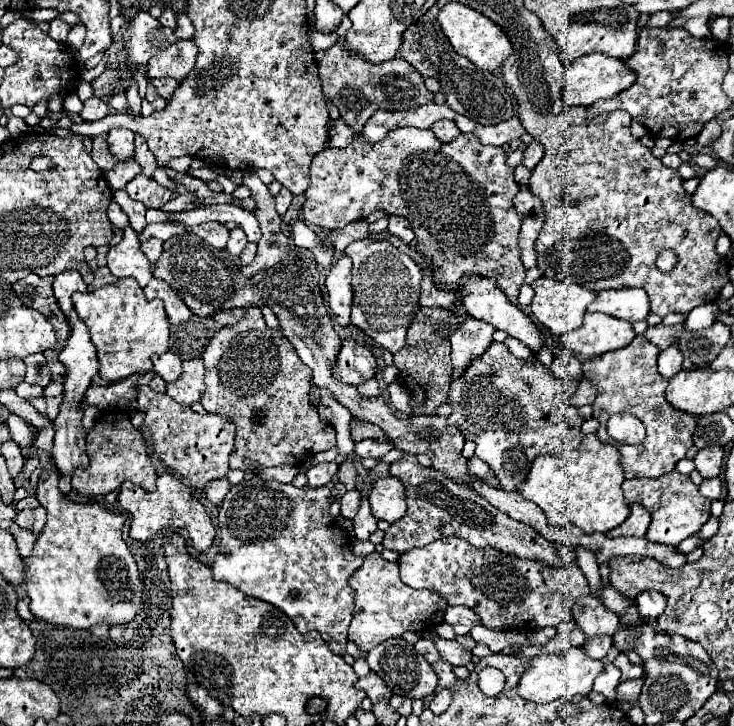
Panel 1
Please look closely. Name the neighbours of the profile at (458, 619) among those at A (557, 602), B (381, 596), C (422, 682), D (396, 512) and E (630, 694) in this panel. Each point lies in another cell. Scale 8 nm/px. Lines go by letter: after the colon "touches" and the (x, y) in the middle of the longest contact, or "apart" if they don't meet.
A: touches (468, 608)
B: touches (444, 613)
C: apart
D: apart
E: apart

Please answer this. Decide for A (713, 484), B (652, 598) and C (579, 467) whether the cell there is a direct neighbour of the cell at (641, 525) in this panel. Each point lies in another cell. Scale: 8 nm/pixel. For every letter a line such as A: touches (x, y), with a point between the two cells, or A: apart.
A: apart
B: apart
C: touches (623, 520)

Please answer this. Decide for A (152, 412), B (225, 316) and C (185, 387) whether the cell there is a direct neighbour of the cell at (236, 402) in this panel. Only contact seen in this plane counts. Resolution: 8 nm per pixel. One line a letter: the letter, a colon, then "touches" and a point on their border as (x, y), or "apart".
A: touches (234, 435)
B: touches (236, 321)
C: touches (204, 377)

